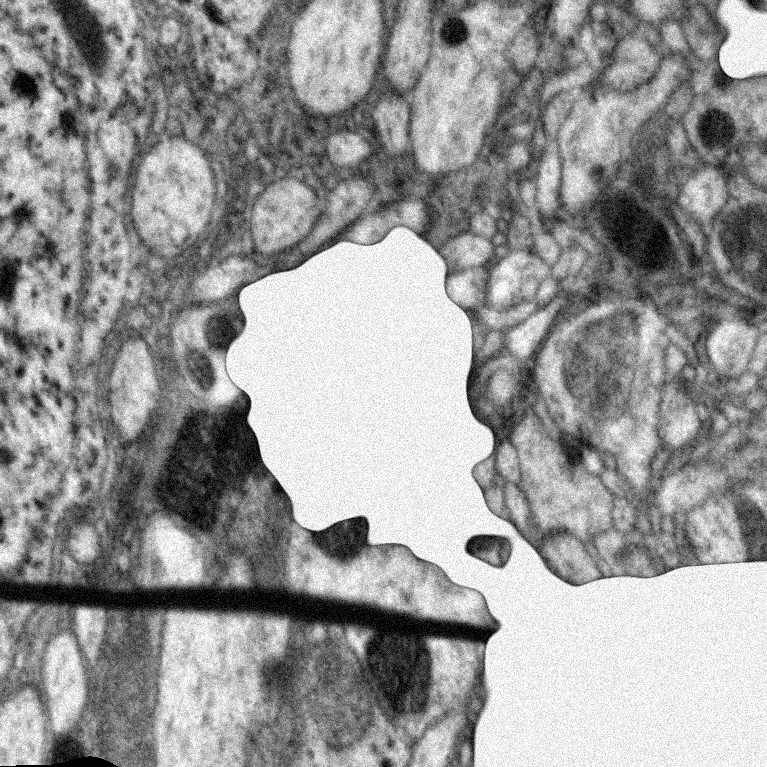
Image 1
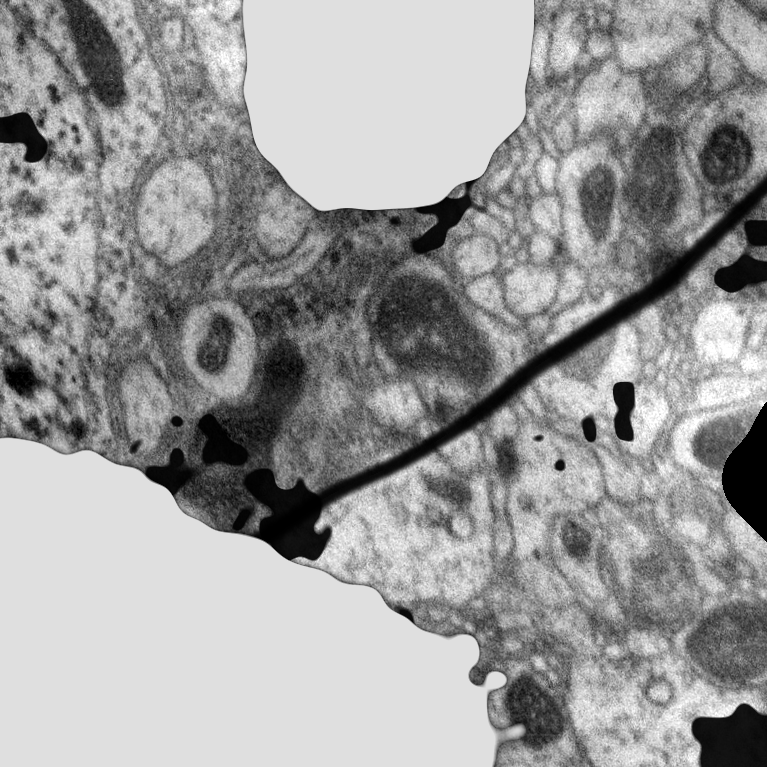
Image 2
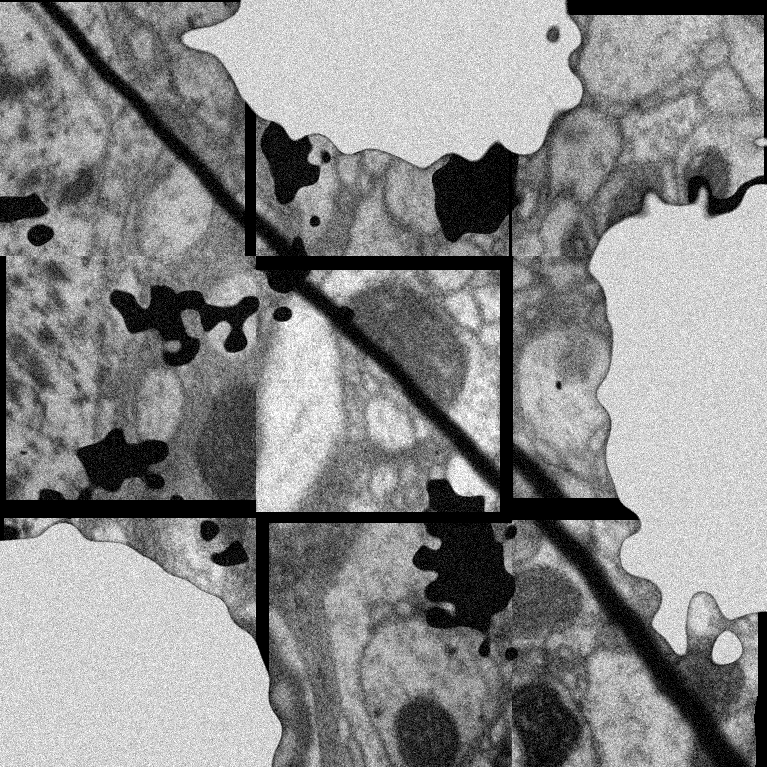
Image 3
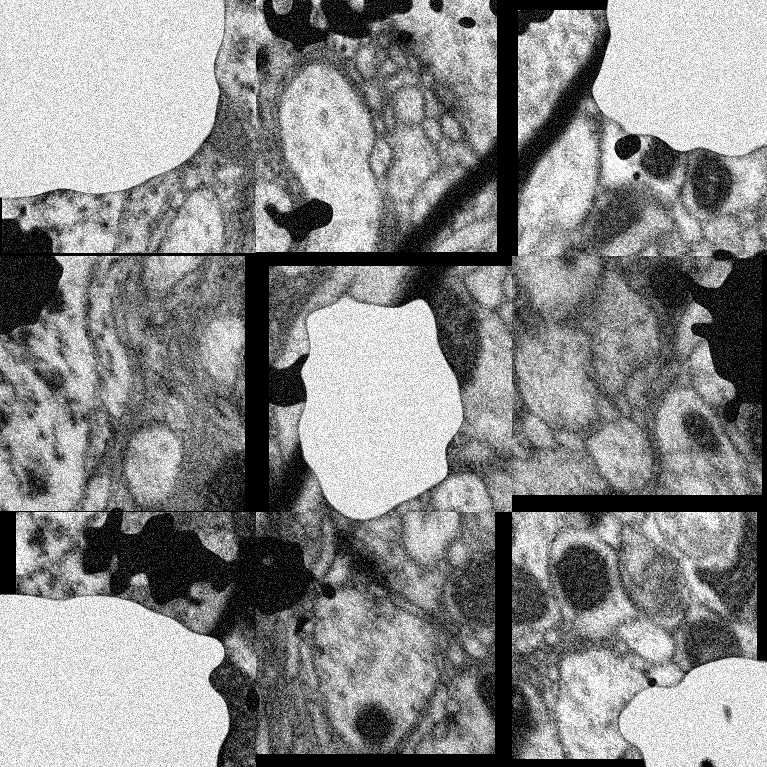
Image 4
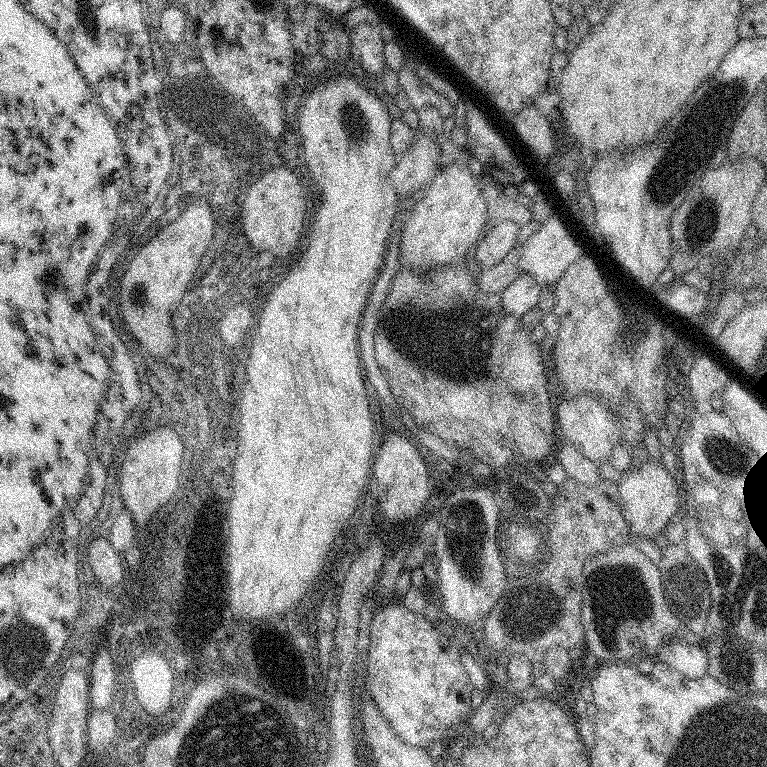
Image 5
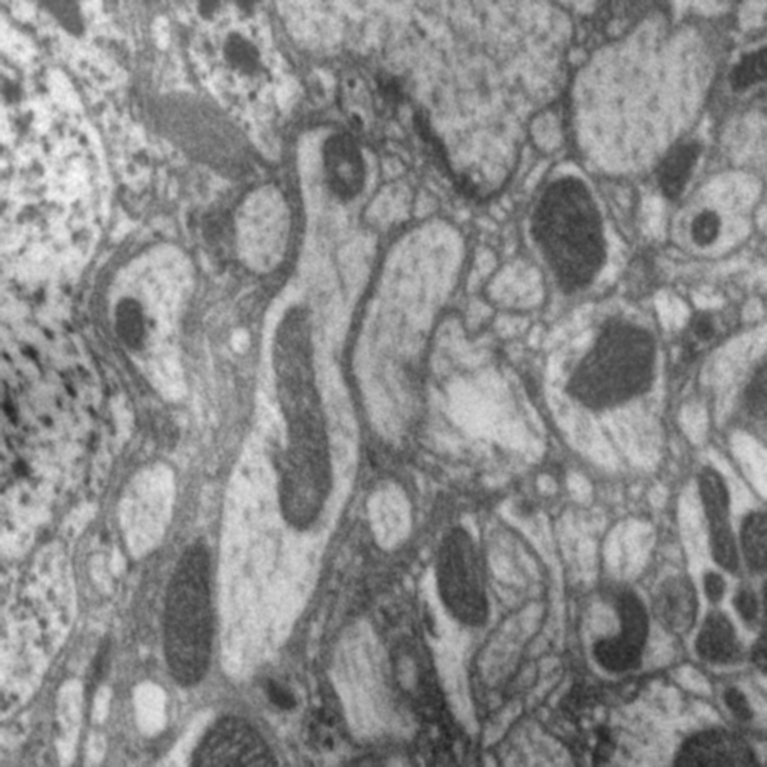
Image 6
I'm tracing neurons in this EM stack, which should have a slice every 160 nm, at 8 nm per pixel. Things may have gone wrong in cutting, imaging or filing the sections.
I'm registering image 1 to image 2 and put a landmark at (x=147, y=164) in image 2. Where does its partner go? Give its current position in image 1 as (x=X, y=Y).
(x=142, y=168)

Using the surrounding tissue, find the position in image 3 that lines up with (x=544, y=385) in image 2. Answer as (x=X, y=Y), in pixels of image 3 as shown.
(x=543, y=407)

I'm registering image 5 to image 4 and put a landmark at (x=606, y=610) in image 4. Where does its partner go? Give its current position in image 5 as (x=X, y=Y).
(x=635, y=615)

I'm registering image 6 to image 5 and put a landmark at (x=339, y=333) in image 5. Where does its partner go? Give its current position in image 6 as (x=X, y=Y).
(x=329, y=343)

